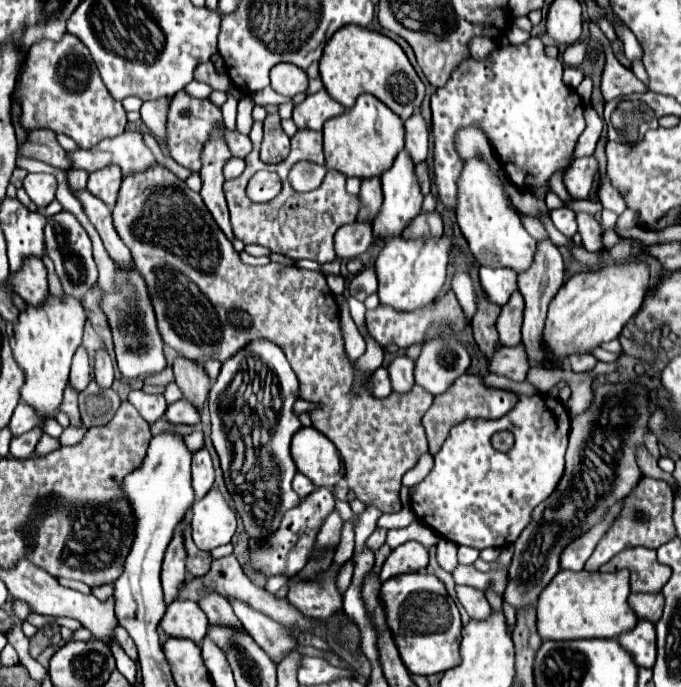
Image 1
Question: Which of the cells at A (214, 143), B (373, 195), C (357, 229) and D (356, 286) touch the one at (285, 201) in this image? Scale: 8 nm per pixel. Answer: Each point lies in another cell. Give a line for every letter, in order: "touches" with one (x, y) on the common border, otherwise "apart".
A: touches (228, 209)
B: touches (359, 207)
C: touches (335, 234)
D: apart

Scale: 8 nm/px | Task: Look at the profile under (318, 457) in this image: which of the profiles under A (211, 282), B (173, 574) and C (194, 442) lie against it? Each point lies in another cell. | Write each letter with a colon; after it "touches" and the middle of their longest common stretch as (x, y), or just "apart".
A: touches (335, 447)
B: apart
C: apart

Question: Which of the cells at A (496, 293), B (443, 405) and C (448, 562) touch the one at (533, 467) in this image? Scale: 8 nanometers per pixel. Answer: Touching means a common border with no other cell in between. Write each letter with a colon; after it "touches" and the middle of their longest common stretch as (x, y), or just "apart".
A: apart
B: touches (476, 417)
C: touches (450, 540)

